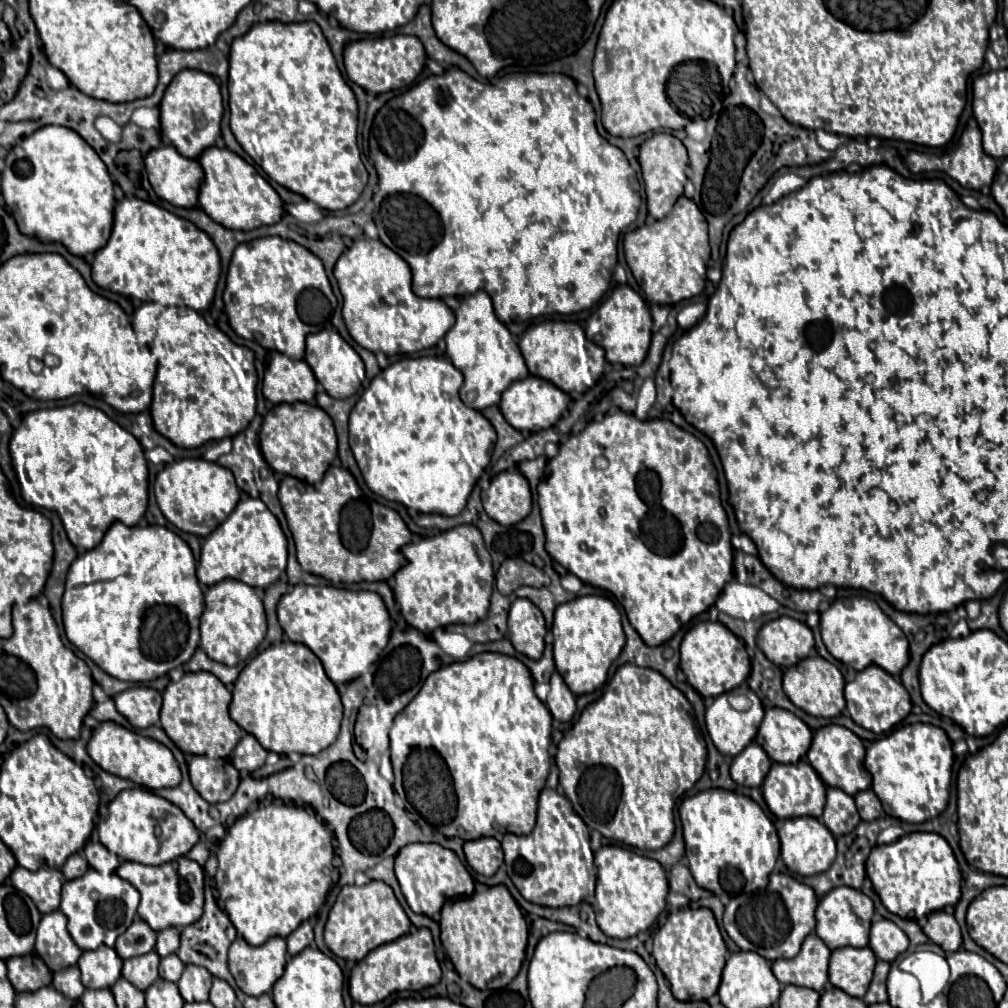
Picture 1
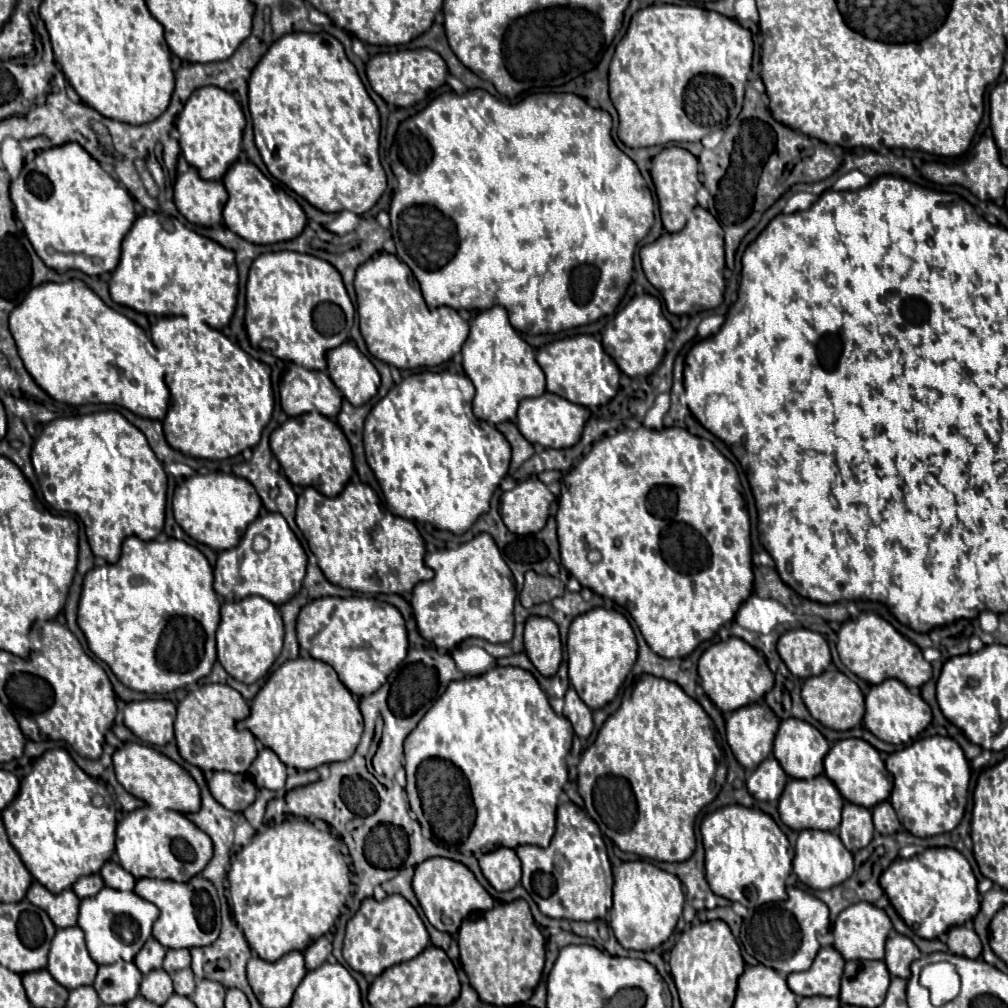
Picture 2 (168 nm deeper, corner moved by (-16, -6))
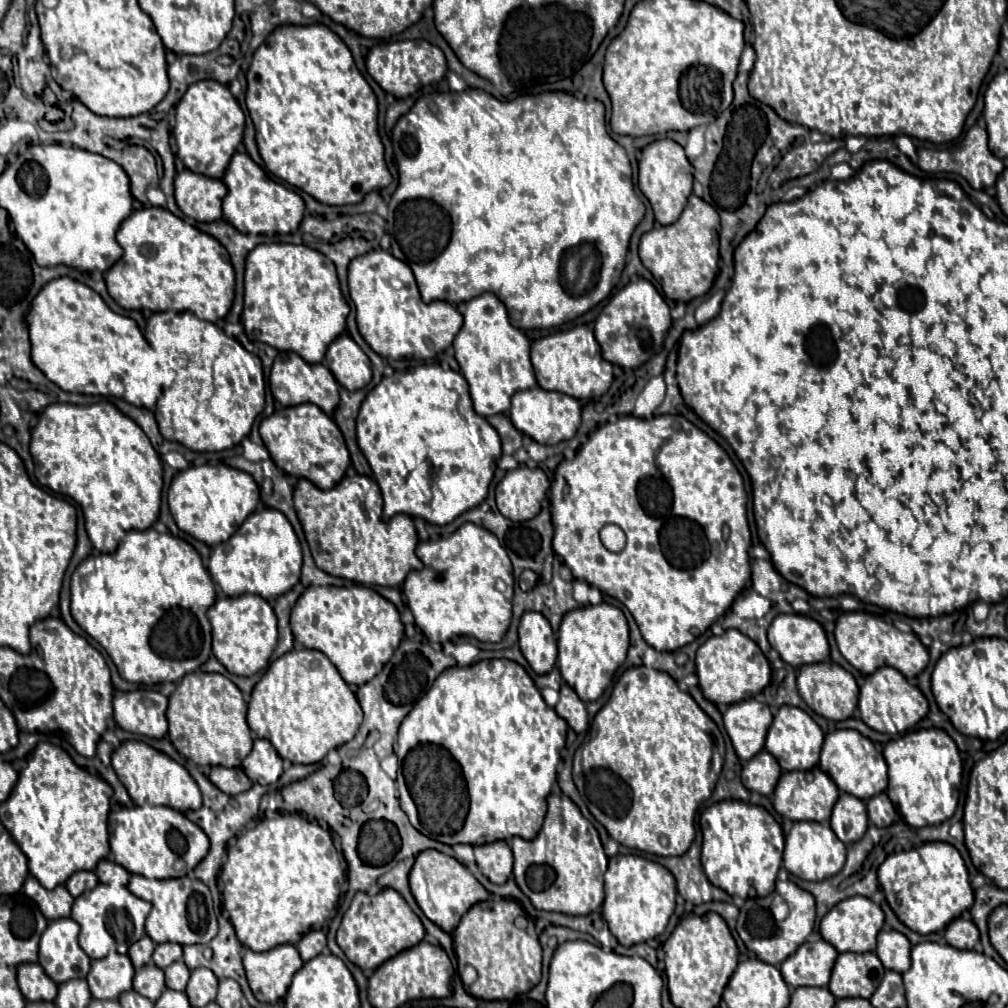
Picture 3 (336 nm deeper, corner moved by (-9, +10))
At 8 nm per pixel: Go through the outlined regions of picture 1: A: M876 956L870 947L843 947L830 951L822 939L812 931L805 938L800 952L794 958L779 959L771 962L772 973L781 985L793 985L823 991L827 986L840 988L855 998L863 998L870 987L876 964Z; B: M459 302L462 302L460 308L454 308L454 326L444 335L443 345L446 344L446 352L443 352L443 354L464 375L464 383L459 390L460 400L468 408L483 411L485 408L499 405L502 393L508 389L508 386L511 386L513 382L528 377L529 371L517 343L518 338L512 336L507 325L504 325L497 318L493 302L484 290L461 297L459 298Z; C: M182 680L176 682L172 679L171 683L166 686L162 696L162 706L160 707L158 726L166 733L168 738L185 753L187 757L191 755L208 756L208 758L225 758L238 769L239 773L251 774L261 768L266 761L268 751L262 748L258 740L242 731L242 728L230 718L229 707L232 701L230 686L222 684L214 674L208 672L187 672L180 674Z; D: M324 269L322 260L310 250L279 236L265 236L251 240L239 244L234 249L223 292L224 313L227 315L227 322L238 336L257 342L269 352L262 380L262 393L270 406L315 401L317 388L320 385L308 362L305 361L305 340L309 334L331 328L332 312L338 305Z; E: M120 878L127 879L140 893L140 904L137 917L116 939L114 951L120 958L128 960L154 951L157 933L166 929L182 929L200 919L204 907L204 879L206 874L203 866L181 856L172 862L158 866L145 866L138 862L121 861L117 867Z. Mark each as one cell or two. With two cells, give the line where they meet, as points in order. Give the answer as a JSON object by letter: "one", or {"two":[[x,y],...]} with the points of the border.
{"A":{"two":[[831,951],[828,960],[828,985]]},"B":"one","C":{"two":[[244,732],[239,737],[229,758]]},"D":{"two":[[269,352],[274,350],[292,359],[304,359]]},"E":{"two":[[137,917],[139,916],[157,932]]}}

